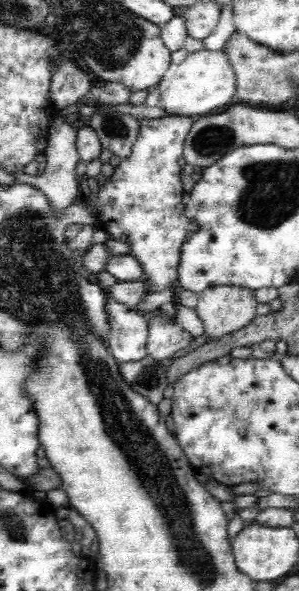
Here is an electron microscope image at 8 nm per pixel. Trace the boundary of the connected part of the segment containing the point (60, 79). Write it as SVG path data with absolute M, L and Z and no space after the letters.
M69 60L63 64L53 62L53 65L55 72L51 78L51 103L55 110L62 110L81 100L85 92L89 92L93 82L89 81L83 70Z

